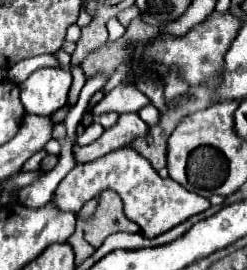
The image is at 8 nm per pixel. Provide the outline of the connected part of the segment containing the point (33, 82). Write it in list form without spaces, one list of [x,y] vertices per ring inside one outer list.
[[[63,68],[35,70],[21,86],[19,96],[25,106],[25,114],[51,116],[55,110],[67,104],[67,92],[71,88],[71,72]]]

